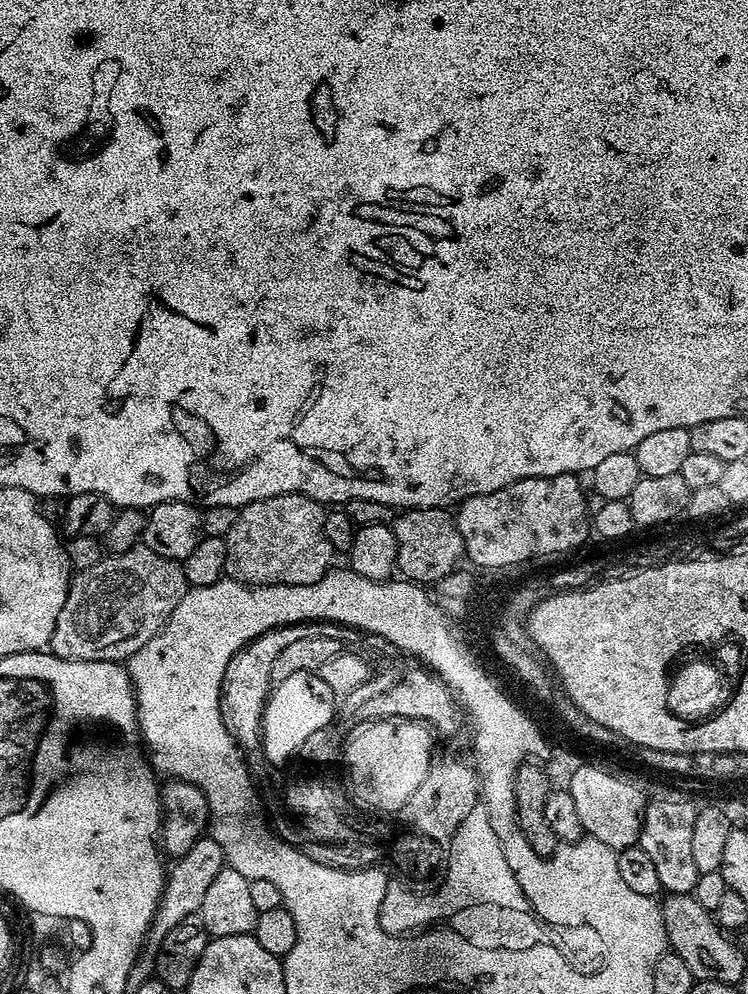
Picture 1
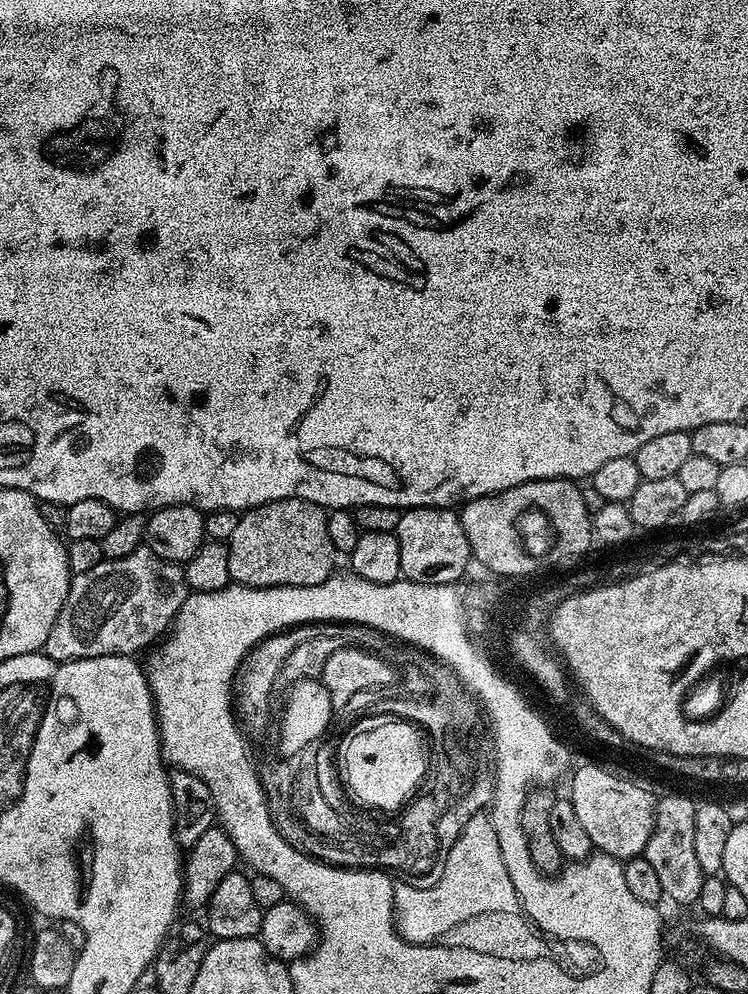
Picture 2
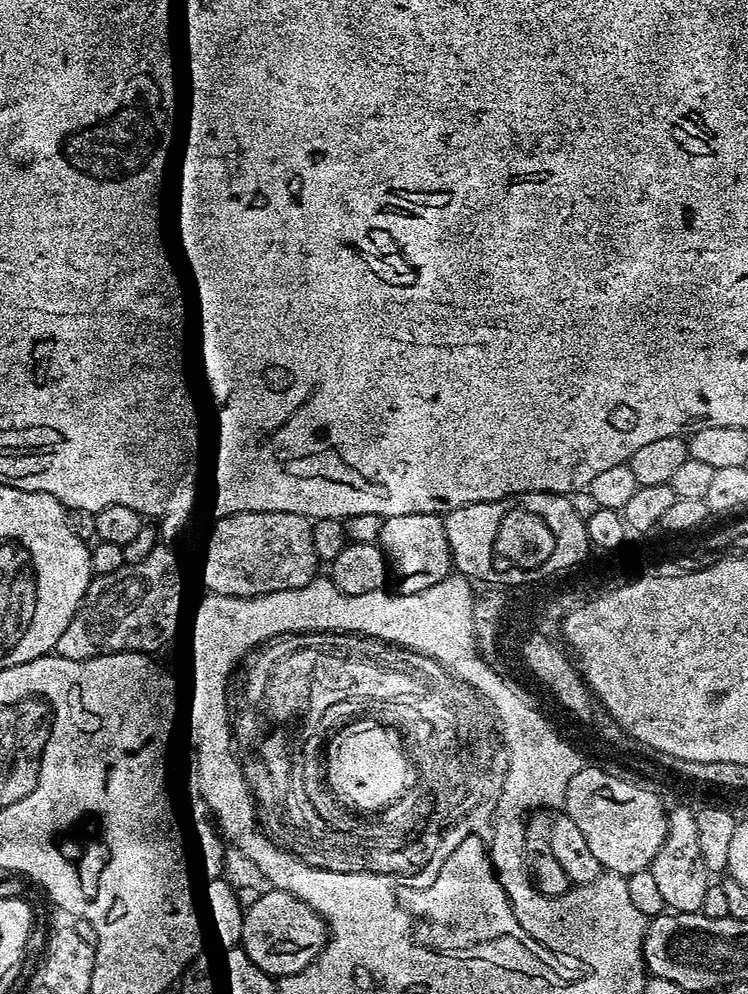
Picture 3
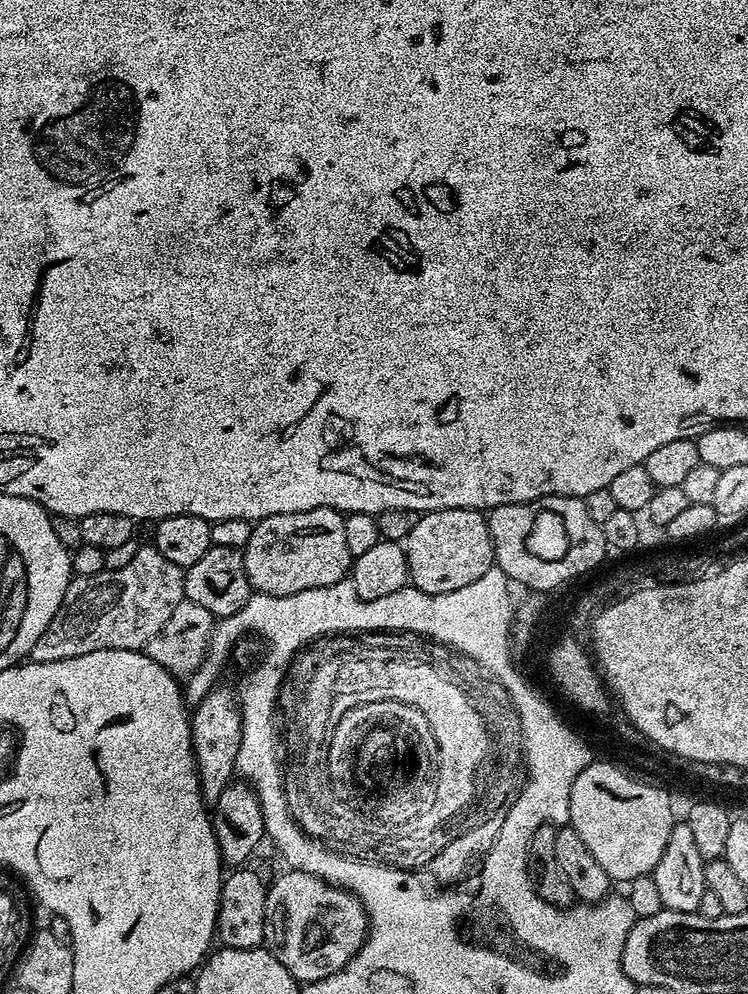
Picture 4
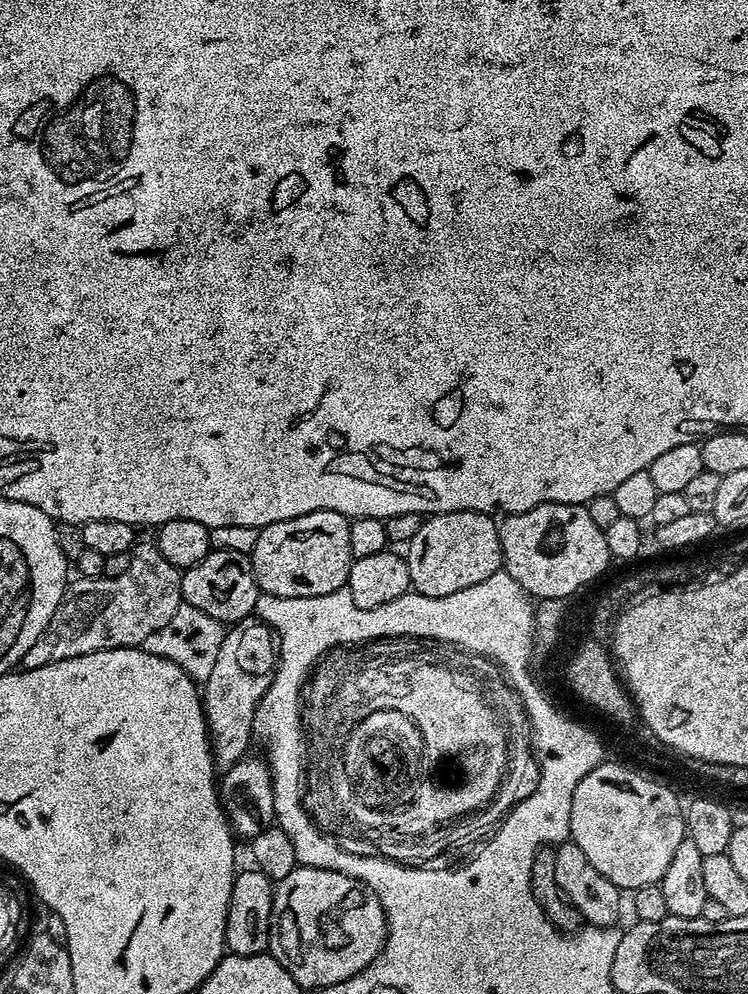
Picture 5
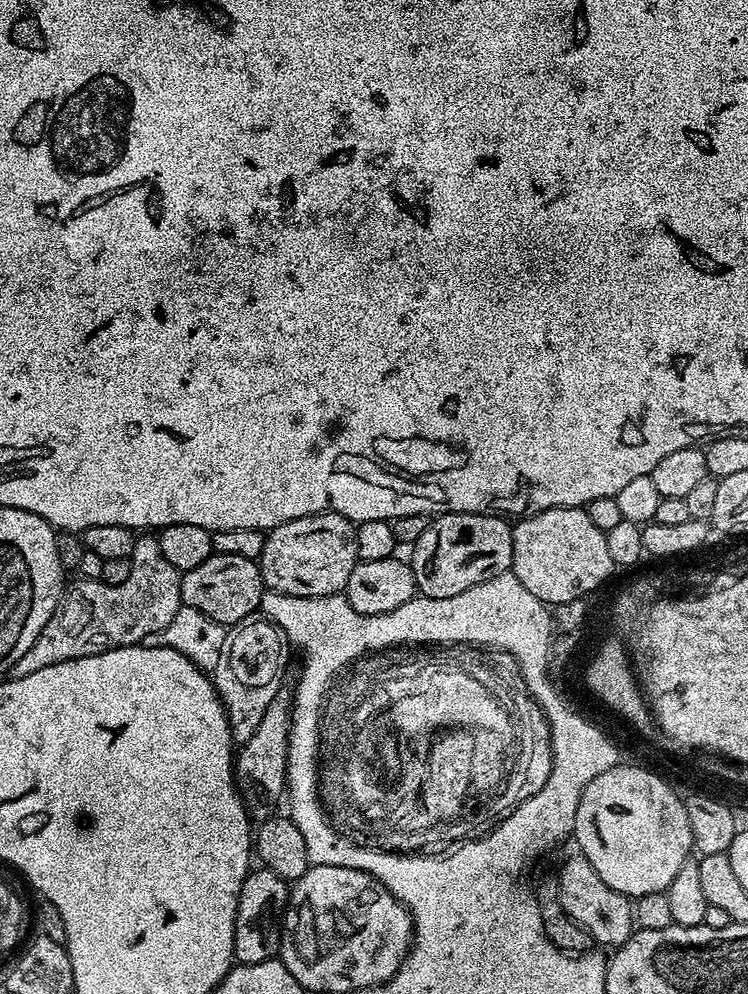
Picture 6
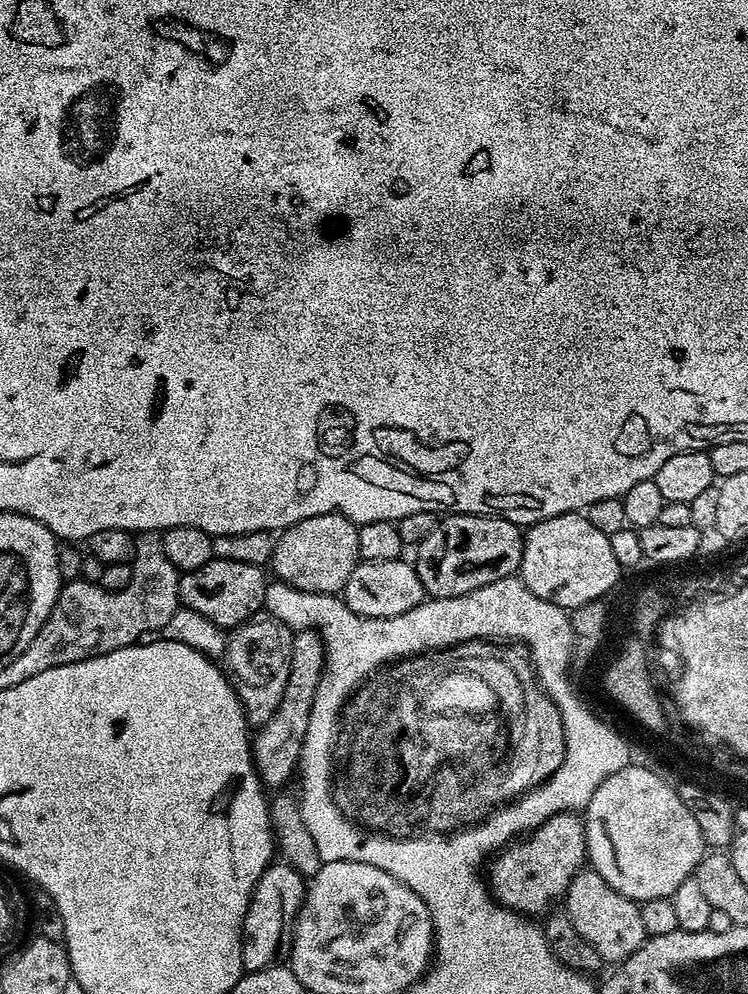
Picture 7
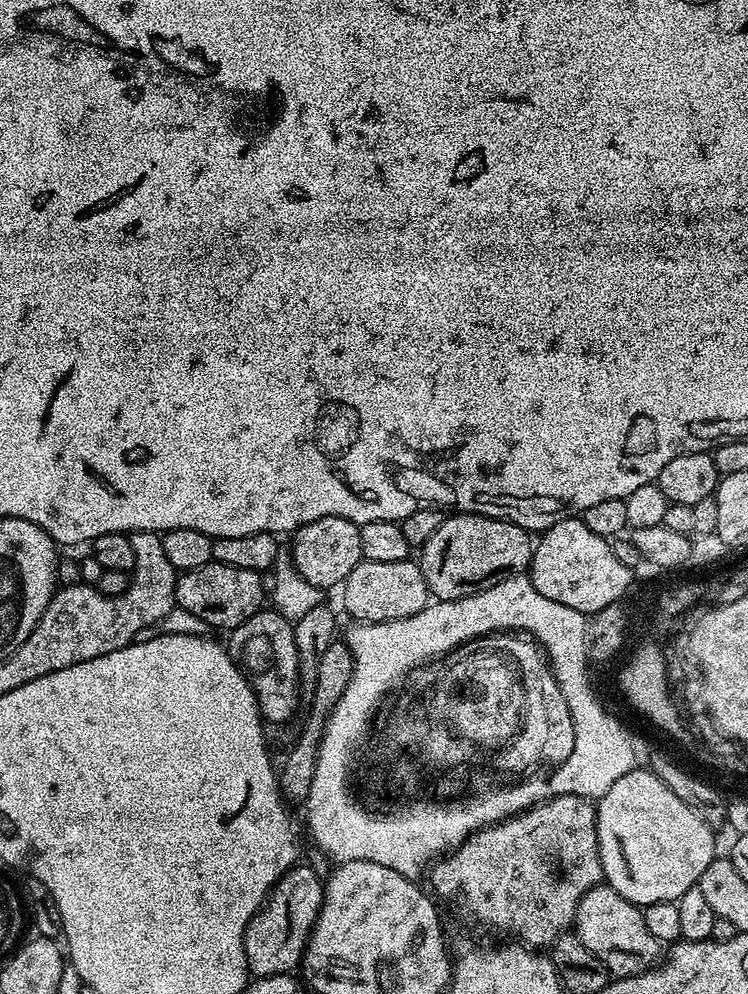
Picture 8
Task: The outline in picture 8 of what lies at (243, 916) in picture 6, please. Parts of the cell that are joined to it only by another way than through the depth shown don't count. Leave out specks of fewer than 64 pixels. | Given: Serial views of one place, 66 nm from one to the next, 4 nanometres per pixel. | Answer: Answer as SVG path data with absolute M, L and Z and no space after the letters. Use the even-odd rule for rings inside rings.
M293 866L280 881L272 885L268 899L246 926L244 949L248 970L253 977L287 976L301 967L308 934L324 901L325 881L311 867L300 867Z

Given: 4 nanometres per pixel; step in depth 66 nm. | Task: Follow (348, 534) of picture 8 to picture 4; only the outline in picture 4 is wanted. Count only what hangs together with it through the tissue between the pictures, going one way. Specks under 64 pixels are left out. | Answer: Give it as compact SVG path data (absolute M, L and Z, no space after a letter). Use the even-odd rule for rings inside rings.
M335 508L294 514L270 514L255 521L250 542L242 549L246 578L253 593L289 596L302 590L329 588L349 575L352 552L346 546L344 516Z

